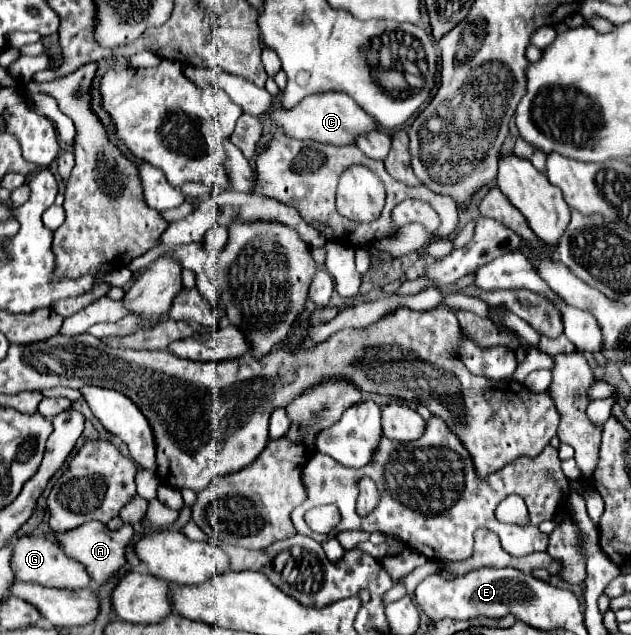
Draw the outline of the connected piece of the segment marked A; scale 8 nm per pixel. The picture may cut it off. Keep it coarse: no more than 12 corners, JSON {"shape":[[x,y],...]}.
{"shape":[[88,521],[54,533],[62,551],[102,585],[124,565],[128,525]]}

